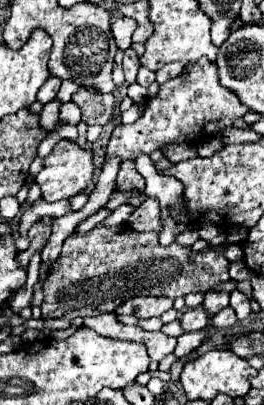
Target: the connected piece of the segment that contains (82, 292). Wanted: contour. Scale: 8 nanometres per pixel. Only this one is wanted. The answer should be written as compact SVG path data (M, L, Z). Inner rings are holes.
M99 224L87 234L75 232L65 240L57 262L51 266L49 276L43 282L45 300L41 304L41 312L45 320L47 318L73 320L77 316L85 318L85 316L99 316L105 312L115 312L117 306L121 306L125 300L131 300L135 296L179 298L179 296L187 296L189 292L207 292L217 284L229 282L227 268L229 268L229 260L215 250L193 252L191 248L181 246L177 242L163 248L155 232L135 232L127 226L105 228Z

